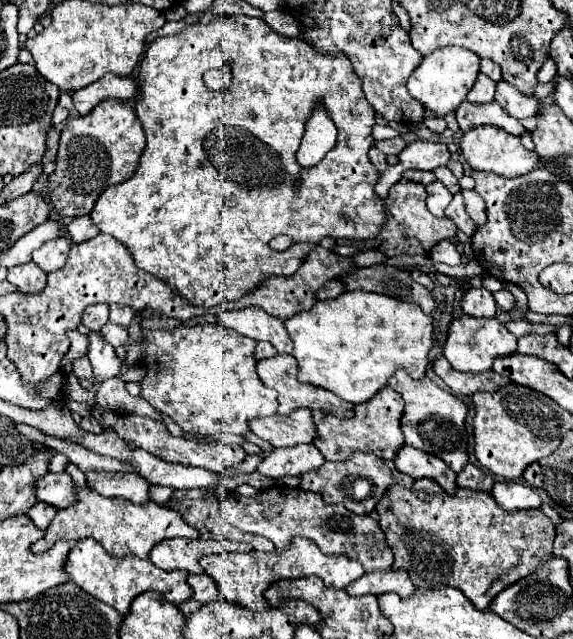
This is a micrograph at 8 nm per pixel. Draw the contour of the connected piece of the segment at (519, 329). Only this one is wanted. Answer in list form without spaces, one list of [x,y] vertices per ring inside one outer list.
[[[519,320],[519,322],[507,322],[505,324],[517,338],[521,336],[527,336],[527,334],[549,334],[549,332],[555,332],[557,326],[543,326],[543,324],[531,324],[531,322],[525,322],[525,320]]]

